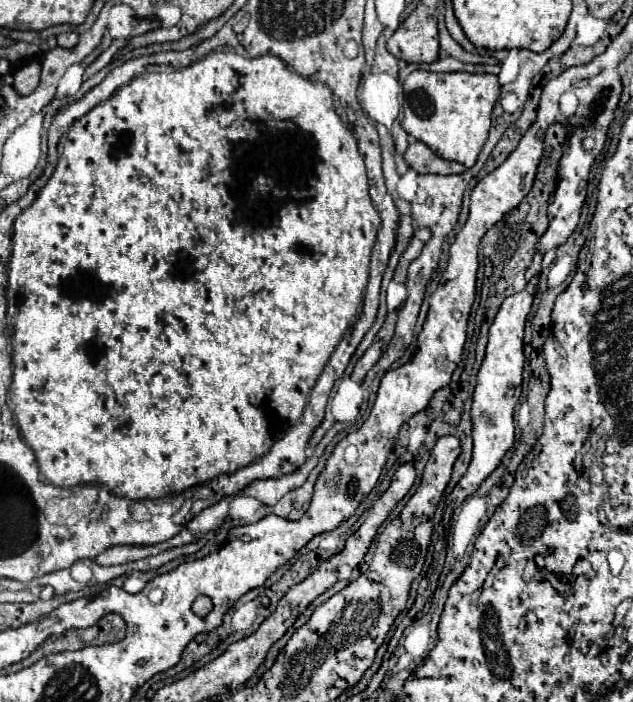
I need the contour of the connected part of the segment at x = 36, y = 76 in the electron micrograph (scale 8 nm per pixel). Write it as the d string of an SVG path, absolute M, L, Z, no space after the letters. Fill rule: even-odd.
M32 60L28 62L26 66L22 66L16 74L14 74L14 88L18 94L26 96L30 92L36 90L38 82L40 82L40 62L38 60Z

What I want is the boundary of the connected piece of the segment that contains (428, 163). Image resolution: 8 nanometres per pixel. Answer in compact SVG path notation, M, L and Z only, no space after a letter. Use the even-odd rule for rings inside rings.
M410 142L404 158L418 174L460 174L466 170L460 162L450 162L436 156L424 142Z

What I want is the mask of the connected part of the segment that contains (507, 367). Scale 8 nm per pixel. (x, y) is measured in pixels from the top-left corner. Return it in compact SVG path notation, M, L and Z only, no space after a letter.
M528 286L526 290L508 296L498 314L496 320L492 322L488 330L488 346L486 346L486 356L484 362L478 370L476 376L476 388L472 394L472 410L470 416L474 420L472 424L472 438L474 438L474 450L472 450L472 460L466 470L466 474L460 478L460 482L452 490L452 498L458 502L462 494L474 494L478 486L498 468L502 462L504 454L508 448L514 444L514 408L520 398L520 386L522 386L522 368L524 368L524 350L522 350L522 340L524 340L524 324L528 318L528 312L532 308L534 300L534 290Z

